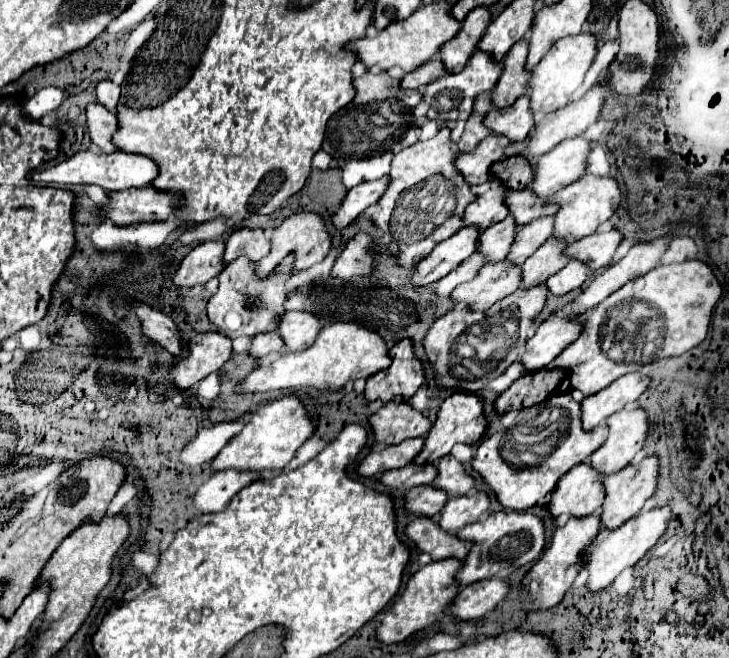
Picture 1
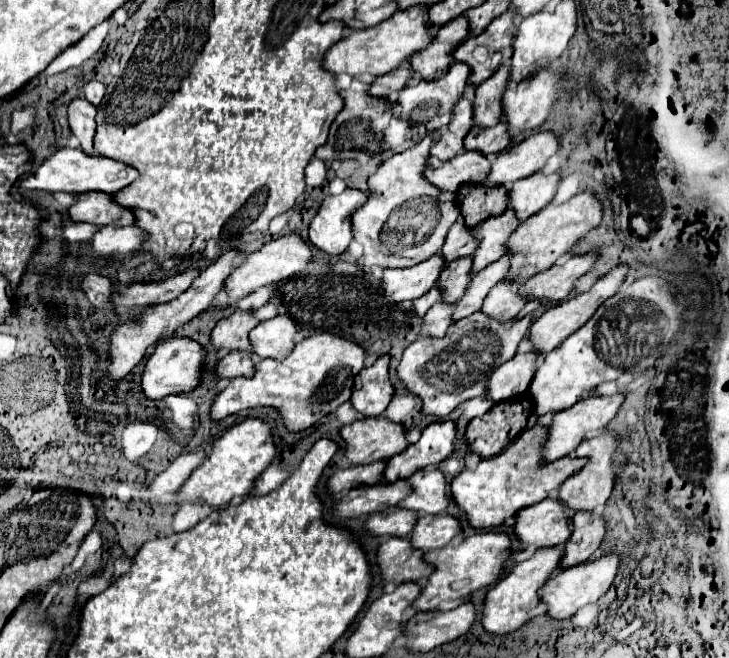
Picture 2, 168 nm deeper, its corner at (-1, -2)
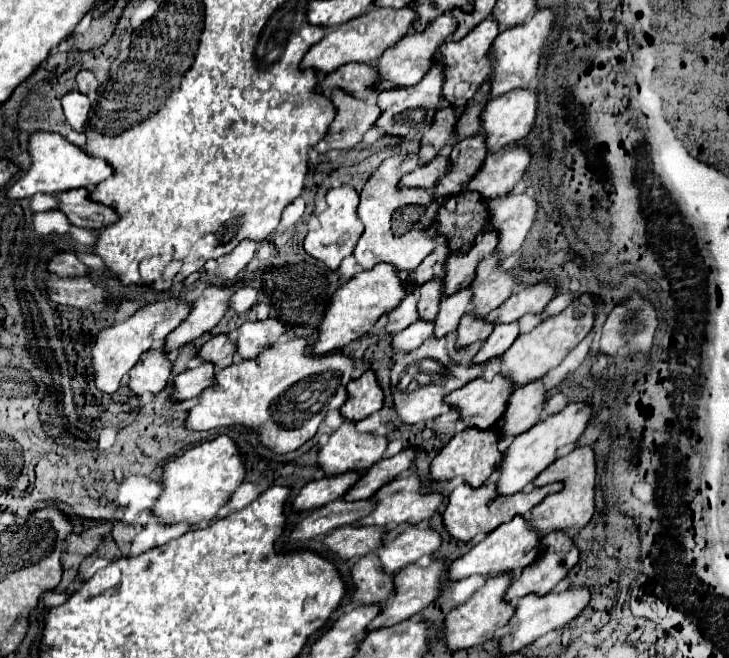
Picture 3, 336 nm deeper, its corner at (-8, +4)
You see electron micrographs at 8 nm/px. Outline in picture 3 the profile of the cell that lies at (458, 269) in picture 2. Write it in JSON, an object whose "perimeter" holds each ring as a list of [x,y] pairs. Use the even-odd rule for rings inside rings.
{"perimeter":[[[439,278],[421,286],[419,302],[417,302],[421,320],[429,320],[429,322],[435,320],[437,310],[439,310],[439,302],[441,302],[441,286],[443,286],[443,282]]]}

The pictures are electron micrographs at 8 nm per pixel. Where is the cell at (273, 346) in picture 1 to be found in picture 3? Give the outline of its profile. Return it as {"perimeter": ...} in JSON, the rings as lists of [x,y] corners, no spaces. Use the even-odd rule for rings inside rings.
{"perimeter":[[[201,364],[193,370],[187,370],[187,372],[179,374],[173,380],[171,400],[183,402],[183,400],[191,400],[191,398],[199,396],[205,388],[209,388],[213,384],[215,372],[217,372],[217,368],[213,364]]]}

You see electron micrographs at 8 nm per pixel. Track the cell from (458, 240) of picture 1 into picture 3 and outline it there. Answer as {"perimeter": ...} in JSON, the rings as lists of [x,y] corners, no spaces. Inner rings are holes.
{"perimeter":[[[375,264],[375,268],[357,272],[329,298],[329,306],[323,320],[317,324],[317,342],[311,346],[311,354],[329,354],[345,344],[361,338],[379,320],[381,314],[391,312],[407,292],[407,286],[399,278],[401,274],[391,264]]]}

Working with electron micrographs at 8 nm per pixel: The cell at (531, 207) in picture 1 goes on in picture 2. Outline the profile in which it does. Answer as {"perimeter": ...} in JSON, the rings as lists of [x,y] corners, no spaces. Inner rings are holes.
{"perimeter":[[[506,210],[498,218],[488,218],[476,228],[476,236],[480,238],[480,246],[474,252],[474,272],[480,272],[494,260],[498,260],[502,254],[506,254],[506,238],[520,226],[518,216],[514,210]]]}

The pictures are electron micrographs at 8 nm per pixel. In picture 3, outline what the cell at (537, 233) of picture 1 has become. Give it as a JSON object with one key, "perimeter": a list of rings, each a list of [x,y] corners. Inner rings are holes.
{"perimeter":[[[469,288],[441,300],[439,304],[439,312],[437,312],[437,318],[435,318],[435,328],[433,328],[433,336],[435,338],[441,338],[449,332],[453,332],[459,324],[459,318],[467,312],[469,308],[469,300],[471,300],[471,292]]]}

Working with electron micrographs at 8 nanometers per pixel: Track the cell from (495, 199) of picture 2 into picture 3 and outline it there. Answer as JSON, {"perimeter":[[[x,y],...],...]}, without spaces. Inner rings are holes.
{"perimeter":[[[463,192],[453,198],[455,206],[449,210],[449,198],[441,204],[435,228],[439,236],[445,236],[451,254],[469,252],[475,236],[487,224],[487,208],[479,194]]]}

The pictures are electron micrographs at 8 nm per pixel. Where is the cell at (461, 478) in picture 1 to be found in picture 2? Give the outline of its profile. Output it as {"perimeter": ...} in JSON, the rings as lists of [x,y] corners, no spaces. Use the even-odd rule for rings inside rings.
{"perimeter":[[[436,466],[420,468],[408,478],[408,482],[414,486],[414,492],[404,498],[400,506],[420,514],[442,514],[448,508],[448,482]]]}

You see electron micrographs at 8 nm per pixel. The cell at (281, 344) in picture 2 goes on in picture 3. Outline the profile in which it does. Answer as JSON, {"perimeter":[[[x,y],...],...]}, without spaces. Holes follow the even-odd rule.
{"perimeter":[[[267,318],[263,322],[245,322],[239,326],[235,338],[237,354],[241,358],[253,358],[271,344],[275,344],[283,334],[285,326],[275,318]]]}

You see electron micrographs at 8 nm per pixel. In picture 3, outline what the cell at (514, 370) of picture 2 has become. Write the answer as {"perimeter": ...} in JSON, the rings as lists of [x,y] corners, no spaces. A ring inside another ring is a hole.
{"perimeter":[[[497,374],[491,382],[473,380],[467,386],[445,396],[445,404],[459,412],[467,428],[491,428],[503,414],[513,384]]]}

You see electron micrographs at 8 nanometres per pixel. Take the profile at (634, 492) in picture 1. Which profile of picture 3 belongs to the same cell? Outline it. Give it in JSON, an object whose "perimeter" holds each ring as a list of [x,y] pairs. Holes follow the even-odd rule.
{"perimeter":[[[551,532],[539,540],[539,556],[533,564],[521,570],[513,584],[505,592],[505,600],[527,594],[549,594],[555,584],[559,584],[567,572],[577,564],[579,550],[571,538],[565,538],[561,532]]]}

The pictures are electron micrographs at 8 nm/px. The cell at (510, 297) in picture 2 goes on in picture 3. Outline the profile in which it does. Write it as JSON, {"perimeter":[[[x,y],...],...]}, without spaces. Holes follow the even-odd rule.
{"perimeter":[[[467,312],[465,316],[461,316],[459,326],[457,326],[457,342],[455,348],[467,348],[473,342],[485,340],[491,332],[493,332],[493,324],[487,324],[483,320],[473,320],[473,316]]]}

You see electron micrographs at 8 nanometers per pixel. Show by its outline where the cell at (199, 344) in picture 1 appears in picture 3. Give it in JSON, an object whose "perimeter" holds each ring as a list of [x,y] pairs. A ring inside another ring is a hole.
{"perimeter":[[[163,348],[149,350],[145,352],[145,356],[141,356],[141,360],[129,372],[127,386],[137,396],[145,392],[157,394],[165,388],[169,374],[171,374],[171,362],[167,354],[163,352]]]}

